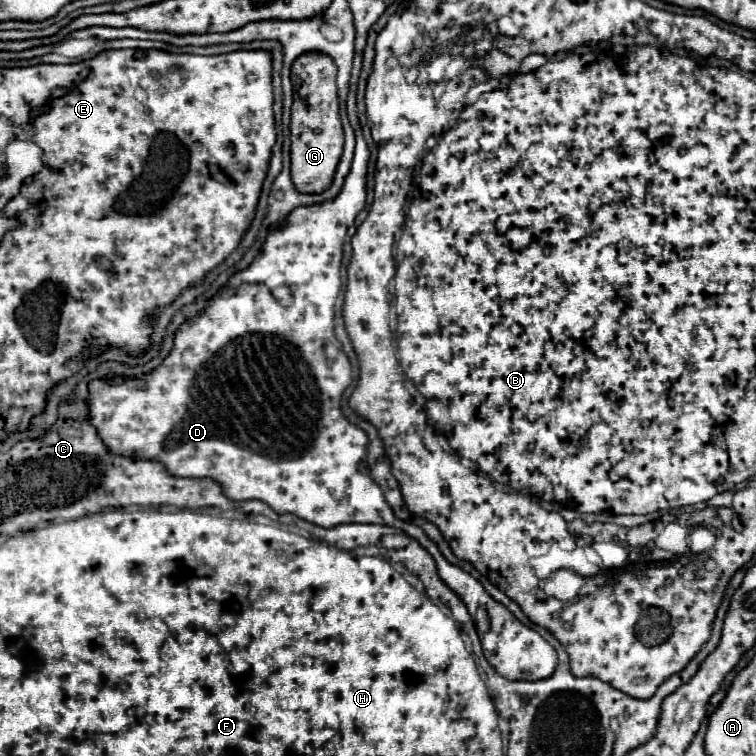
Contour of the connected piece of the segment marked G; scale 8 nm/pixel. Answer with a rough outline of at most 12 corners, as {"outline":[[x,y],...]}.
{"outline":[[328,54],[292,62],[290,156],[300,192],[324,192],[344,130]]}

